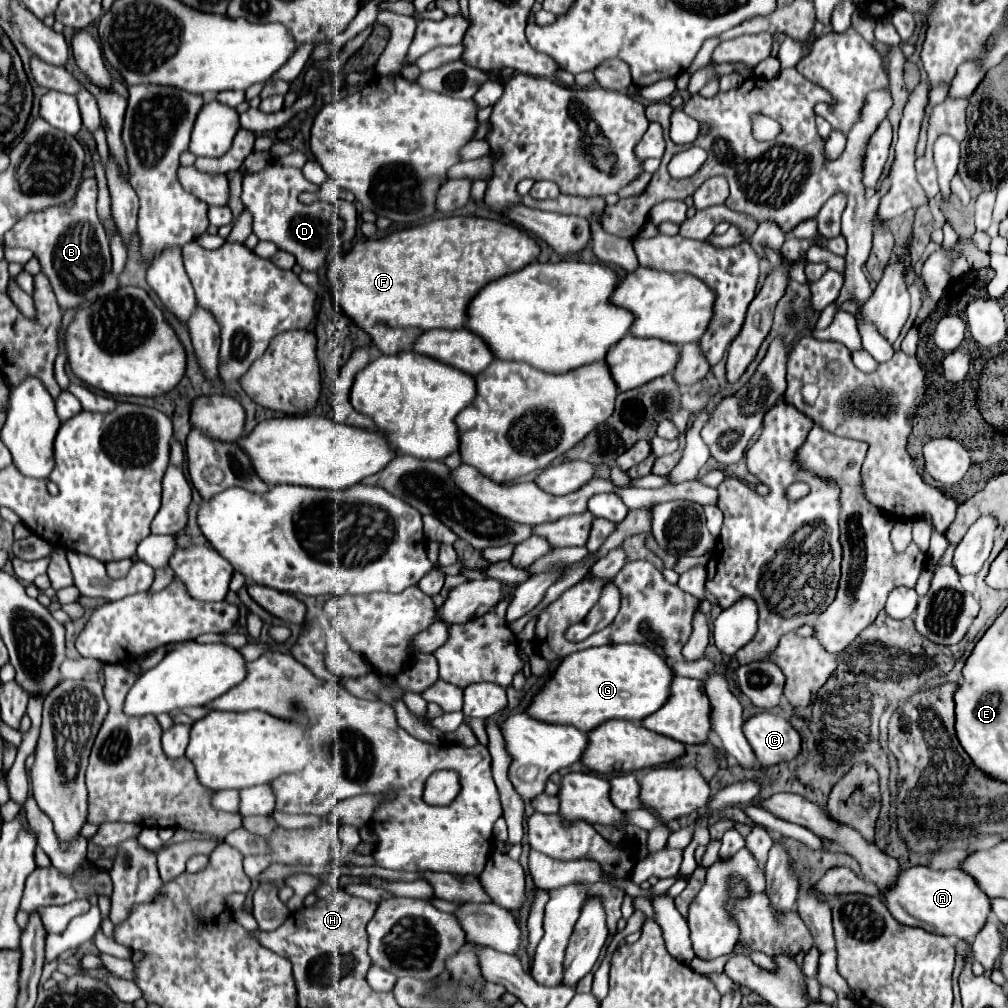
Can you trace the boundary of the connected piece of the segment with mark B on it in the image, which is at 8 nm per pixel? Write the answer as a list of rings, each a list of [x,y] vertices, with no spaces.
[[[86,178],[76,192],[76,204],[72,208],[54,206],[42,212],[30,212],[4,236],[8,246],[30,248],[34,252],[34,256],[40,260],[42,274],[48,276],[62,310],[80,308],[88,298],[92,298],[92,292],[100,290],[106,274],[112,270],[108,236],[96,214],[96,198],[96,178]]]

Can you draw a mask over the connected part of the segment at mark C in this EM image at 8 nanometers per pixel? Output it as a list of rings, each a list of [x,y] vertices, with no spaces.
[[[760,712],[744,722],[744,736],[752,744],[762,766],[794,760],[802,750],[802,738],[780,714]]]

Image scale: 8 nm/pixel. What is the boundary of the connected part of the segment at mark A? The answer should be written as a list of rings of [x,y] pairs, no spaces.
[[[914,866],[900,874],[900,880],[884,892],[886,904],[890,914],[902,922],[902,908],[920,920],[916,926],[942,936],[956,936],[960,940],[972,940],[988,922],[988,916],[992,912],[988,894],[978,886],[978,882],[964,872],[962,868],[952,870],[932,870],[926,866]]]

